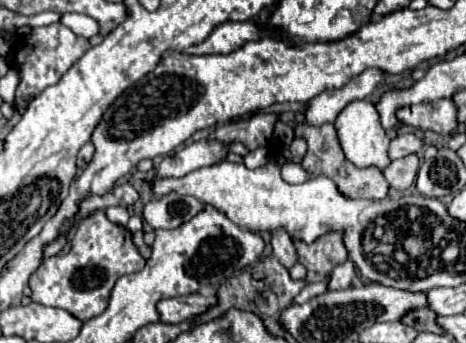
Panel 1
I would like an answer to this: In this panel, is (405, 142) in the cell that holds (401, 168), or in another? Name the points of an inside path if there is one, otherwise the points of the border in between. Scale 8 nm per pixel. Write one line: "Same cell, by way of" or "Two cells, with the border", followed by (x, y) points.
Two cells, with the border (393, 160), (401, 159), (402, 157), (407, 157), (408, 155), (413, 154), (420, 155)

